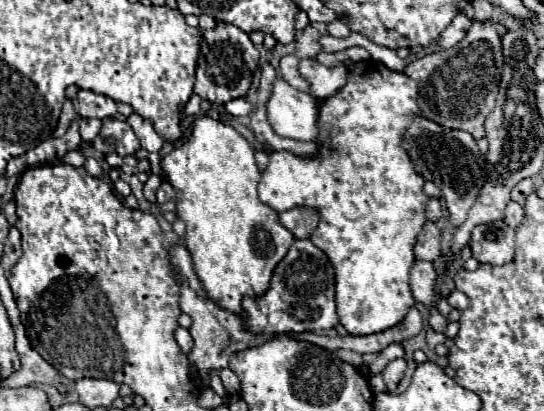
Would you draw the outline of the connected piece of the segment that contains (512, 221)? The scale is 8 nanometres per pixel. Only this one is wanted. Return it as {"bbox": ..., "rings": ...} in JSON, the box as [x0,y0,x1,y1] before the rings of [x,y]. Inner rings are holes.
{"bbox":[504,202,524,228],"rings":[[[510,202],[510,204],[506,206],[506,212],[504,212],[504,222],[506,222],[508,226],[516,228],[522,220],[524,220],[524,208],[522,208],[520,204],[516,204],[516,202]]]}

